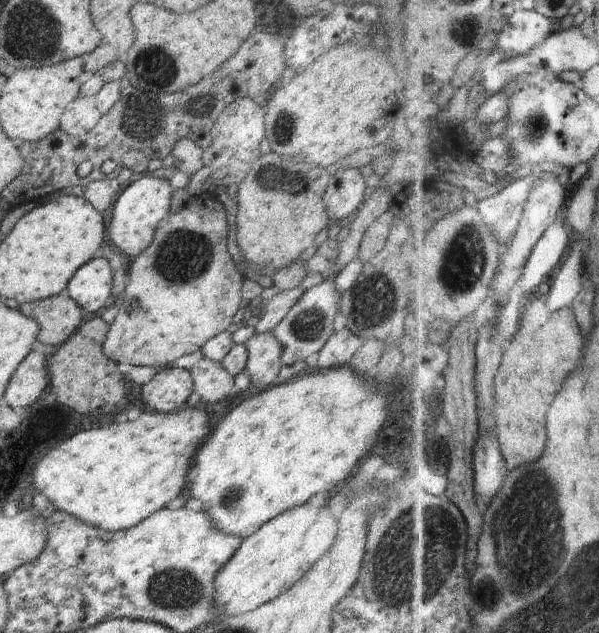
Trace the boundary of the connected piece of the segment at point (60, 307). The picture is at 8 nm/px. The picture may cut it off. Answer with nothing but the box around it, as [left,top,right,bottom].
[20,293,85,345]

